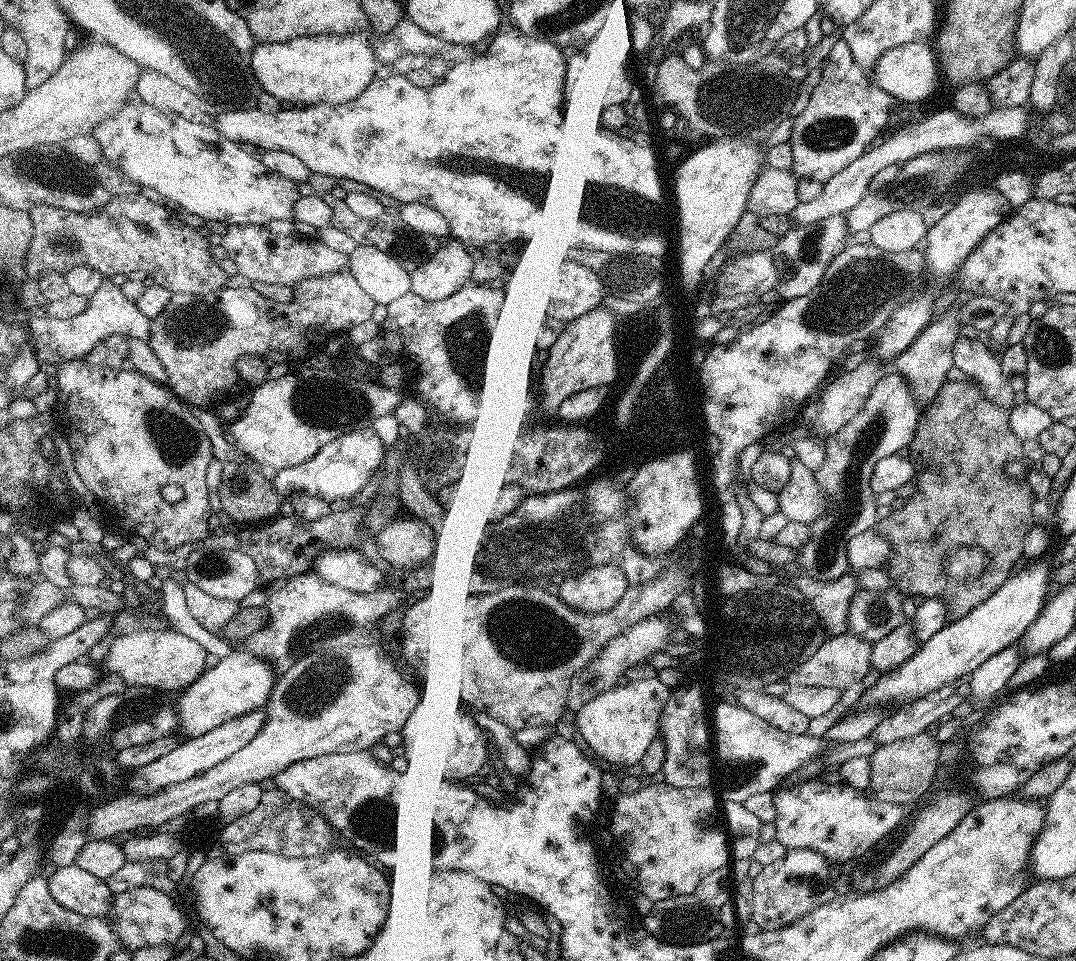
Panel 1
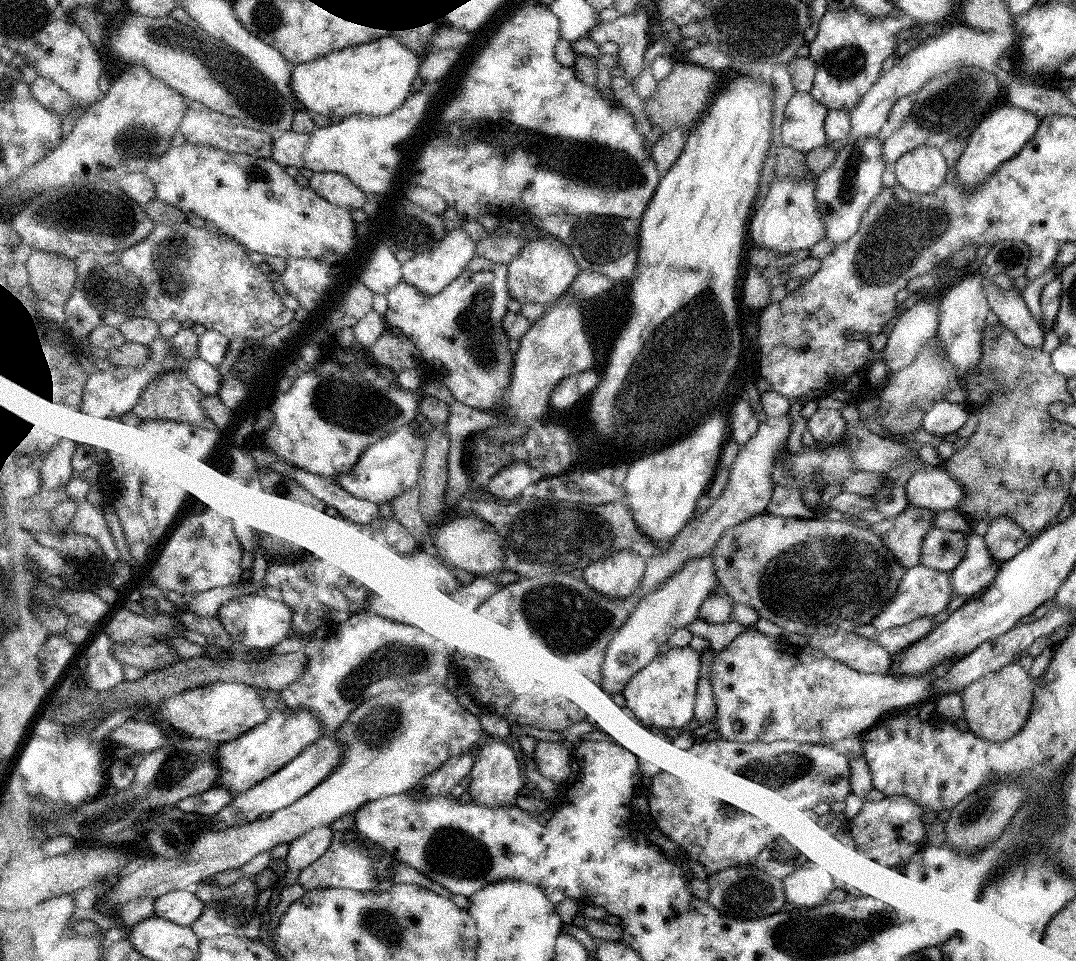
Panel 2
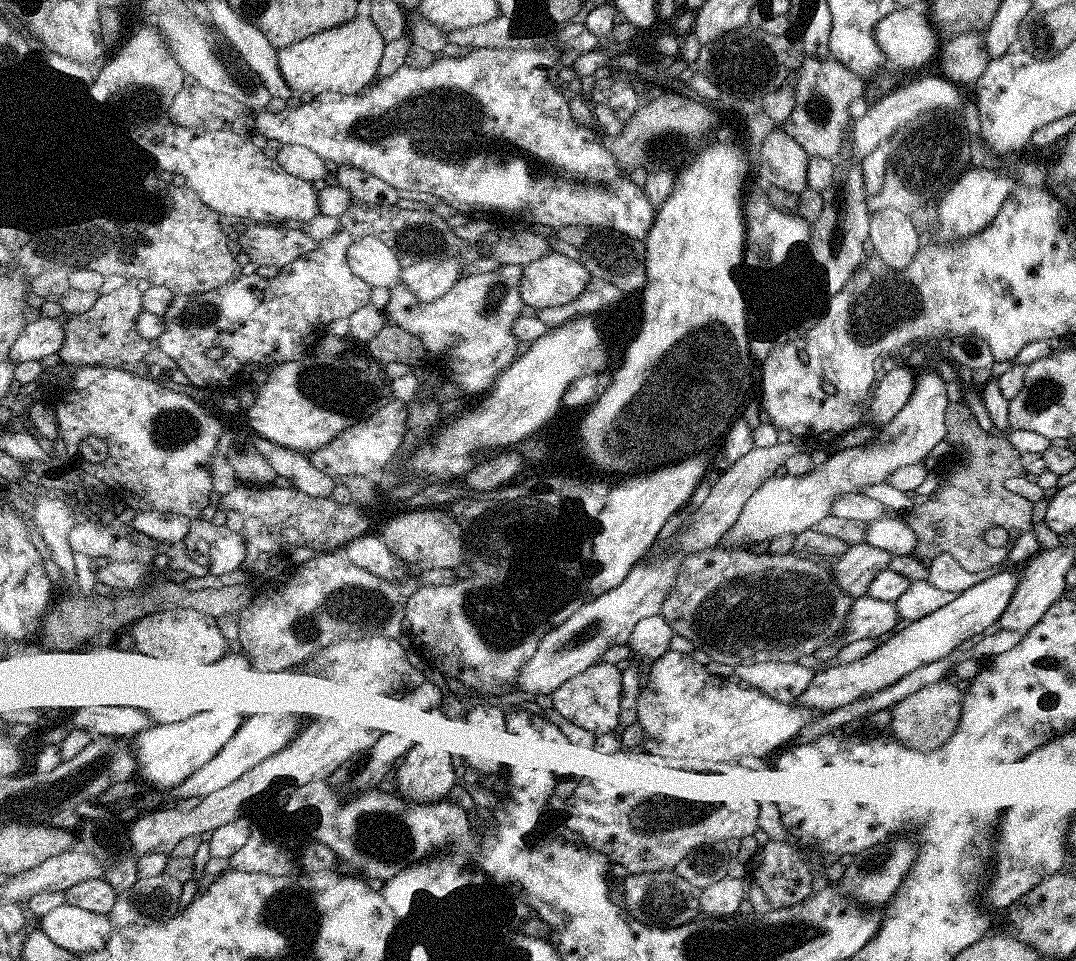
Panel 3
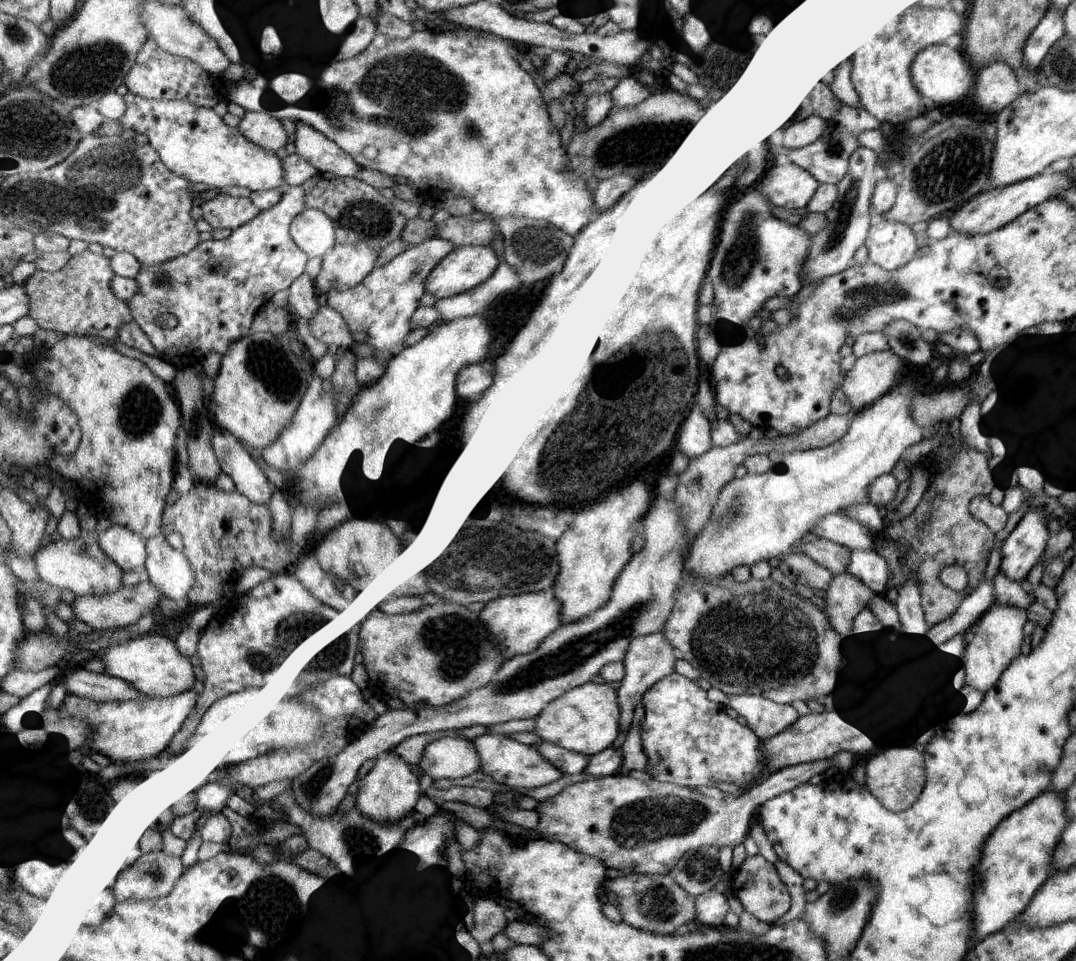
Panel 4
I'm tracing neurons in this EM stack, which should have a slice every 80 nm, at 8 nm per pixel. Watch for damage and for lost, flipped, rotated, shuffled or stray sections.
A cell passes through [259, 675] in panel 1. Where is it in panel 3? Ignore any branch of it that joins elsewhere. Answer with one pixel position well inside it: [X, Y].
[172, 753]

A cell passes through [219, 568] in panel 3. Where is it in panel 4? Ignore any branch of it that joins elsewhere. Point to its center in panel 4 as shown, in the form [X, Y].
[174, 574]

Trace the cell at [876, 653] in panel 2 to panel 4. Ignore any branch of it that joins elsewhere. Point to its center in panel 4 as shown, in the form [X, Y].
[767, 718]

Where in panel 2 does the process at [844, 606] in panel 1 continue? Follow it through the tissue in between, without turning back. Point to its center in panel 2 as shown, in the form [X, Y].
[903, 532]

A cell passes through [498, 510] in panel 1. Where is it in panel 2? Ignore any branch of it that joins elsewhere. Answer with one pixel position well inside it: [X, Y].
[509, 483]

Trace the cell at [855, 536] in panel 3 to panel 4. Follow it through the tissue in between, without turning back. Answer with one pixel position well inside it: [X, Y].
[836, 558]

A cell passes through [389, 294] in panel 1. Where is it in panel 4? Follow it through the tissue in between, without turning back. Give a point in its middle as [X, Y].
[311, 229]

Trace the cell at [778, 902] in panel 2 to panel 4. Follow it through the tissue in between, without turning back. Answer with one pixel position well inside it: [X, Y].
[654, 903]

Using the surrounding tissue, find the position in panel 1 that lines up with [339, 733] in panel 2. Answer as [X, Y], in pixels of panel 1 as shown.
[279, 688]

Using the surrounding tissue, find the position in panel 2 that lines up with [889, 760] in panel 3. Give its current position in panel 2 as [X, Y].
[967, 740]

